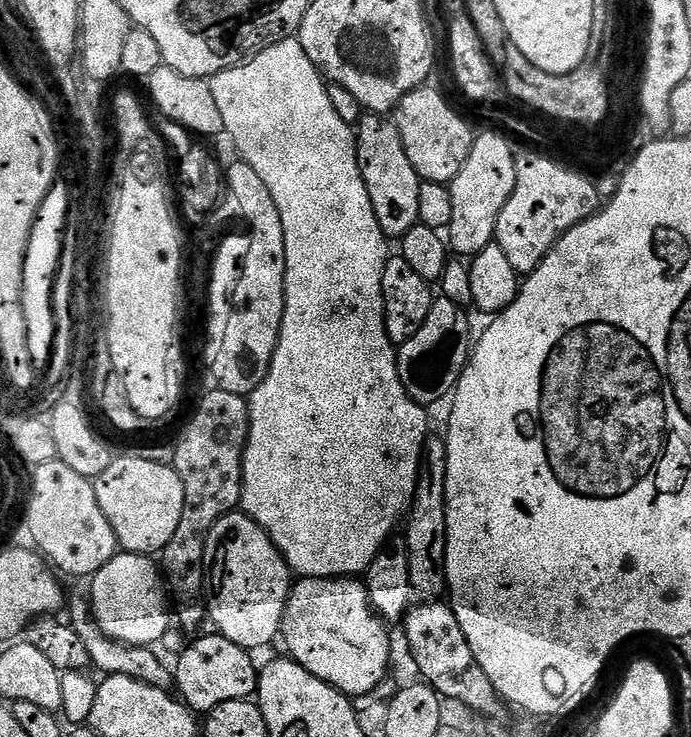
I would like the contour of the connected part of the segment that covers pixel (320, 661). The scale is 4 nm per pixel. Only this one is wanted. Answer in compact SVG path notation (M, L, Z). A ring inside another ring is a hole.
M356 578L297 579L280 623L287 655L349 698L373 693L389 675L392 640L387 630L385 621L372 609L367 587Z

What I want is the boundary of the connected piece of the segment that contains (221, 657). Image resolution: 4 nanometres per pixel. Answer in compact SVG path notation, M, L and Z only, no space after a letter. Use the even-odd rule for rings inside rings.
M211 634L196 640L174 663L174 688L179 699L187 704L196 714L207 714L214 706L222 706L222 702L247 700L258 692L258 664L252 661L253 653L247 648L230 642L225 636Z

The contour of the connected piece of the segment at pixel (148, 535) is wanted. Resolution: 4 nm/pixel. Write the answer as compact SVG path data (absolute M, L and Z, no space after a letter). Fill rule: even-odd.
M134 454L117 455L94 483L98 506L102 506L102 514L106 514L106 522L110 522L114 530L117 545L139 556L155 557L163 553L182 519L184 495L176 469Z

